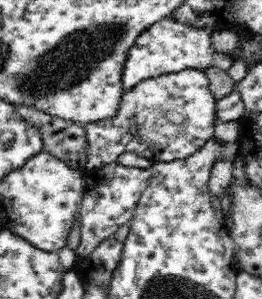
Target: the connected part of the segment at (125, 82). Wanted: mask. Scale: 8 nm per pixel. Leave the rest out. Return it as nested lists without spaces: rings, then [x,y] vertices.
[[[171,17],[149,26],[147,30],[141,32],[139,38],[135,40],[135,44],[127,52],[122,79],[123,94],[129,92],[143,80],[157,78],[165,73],[183,71],[187,68],[204,71],[209,66],[216,66],[221,70],[229,71],[233,64],[232,54],[228,55],[215,50],[211,43],[211,34],[209,28],[191,27],[191,25],[171,19]]]

